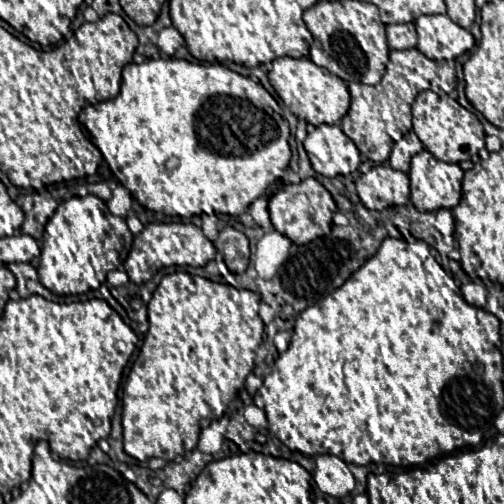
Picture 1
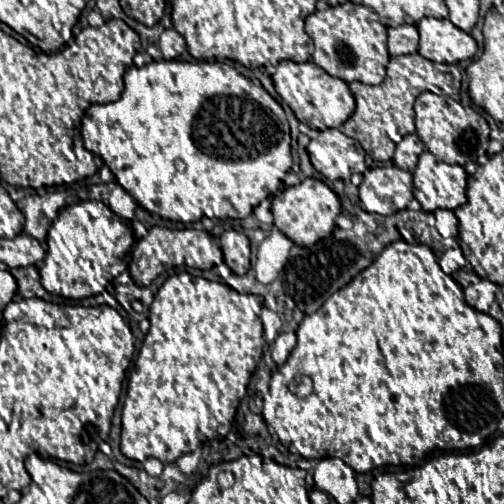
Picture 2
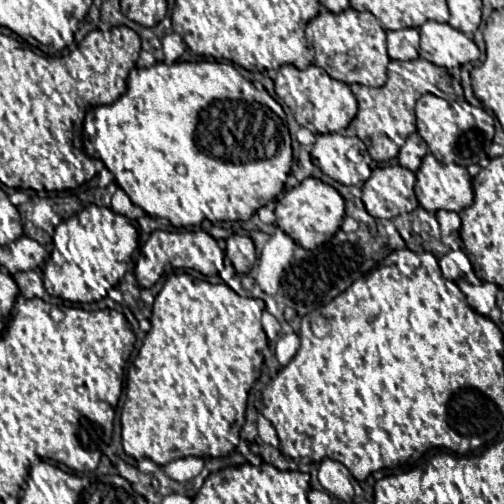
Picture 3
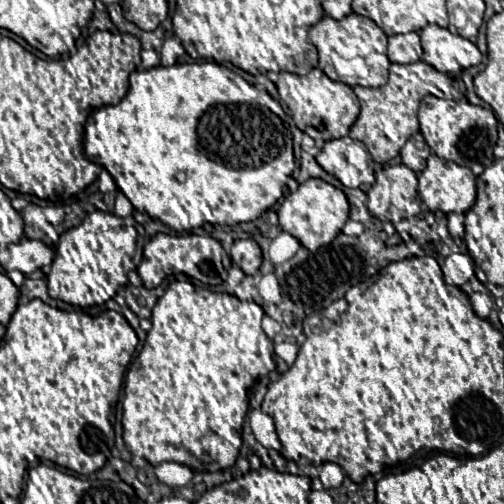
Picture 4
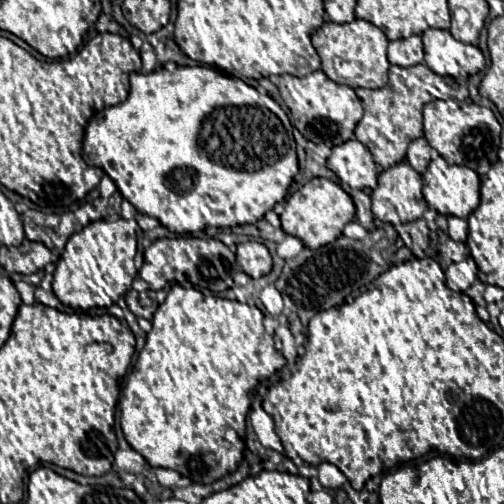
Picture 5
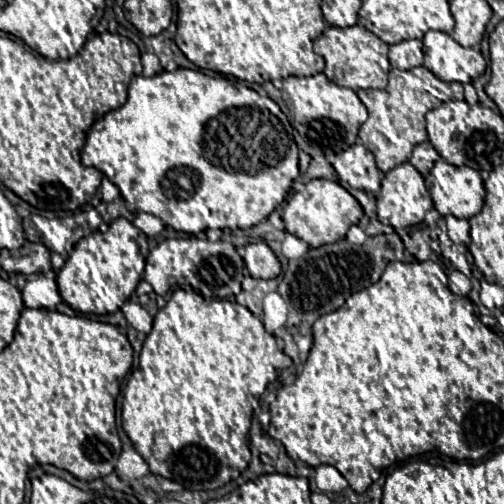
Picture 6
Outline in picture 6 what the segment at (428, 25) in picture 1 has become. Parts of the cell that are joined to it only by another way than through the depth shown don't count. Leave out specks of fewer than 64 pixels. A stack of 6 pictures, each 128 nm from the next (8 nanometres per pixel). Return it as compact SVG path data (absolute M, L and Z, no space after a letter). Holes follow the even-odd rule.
M428 30L422 42L424 66L444 82L468 84L486 70L486 60L478 48L462 48L446 32Z

